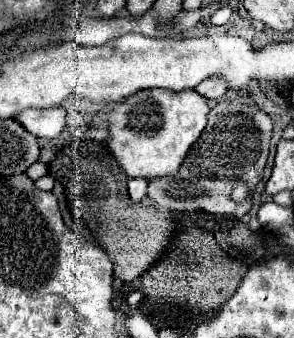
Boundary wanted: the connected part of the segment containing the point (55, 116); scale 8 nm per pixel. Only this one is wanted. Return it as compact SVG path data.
M50 107L50 109L28 109L16 119L36 137L58 137L66 127L66 109L64 107Z

